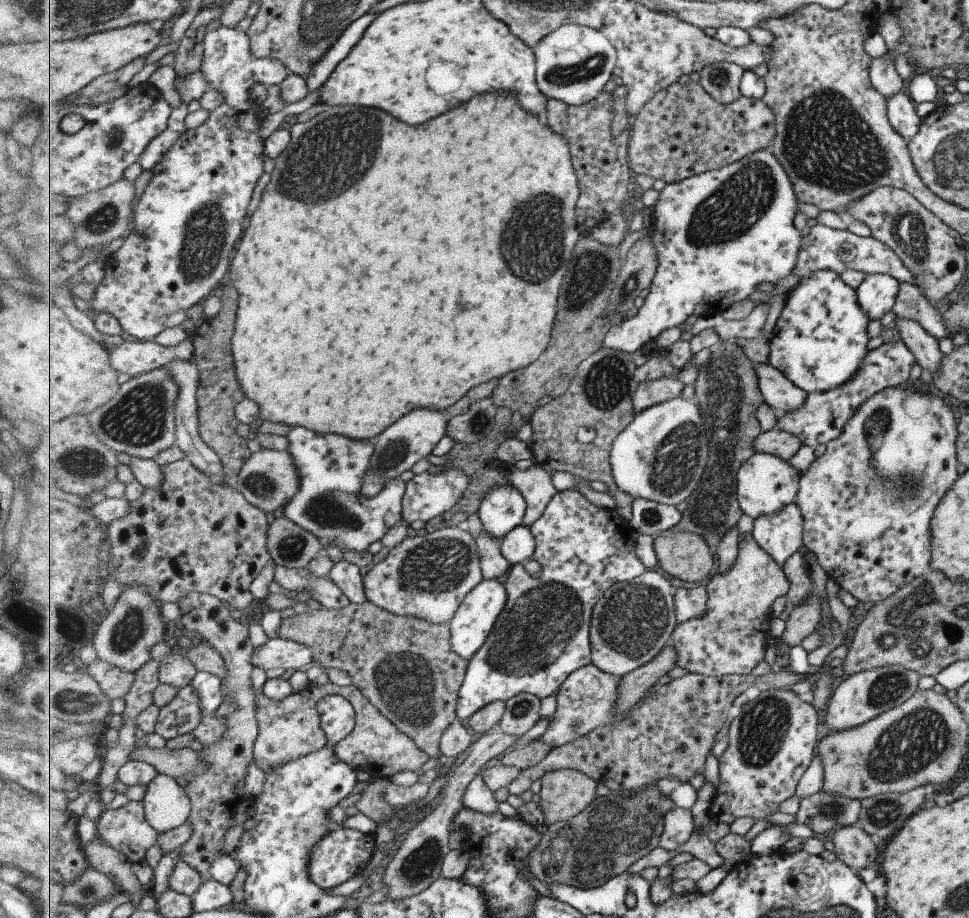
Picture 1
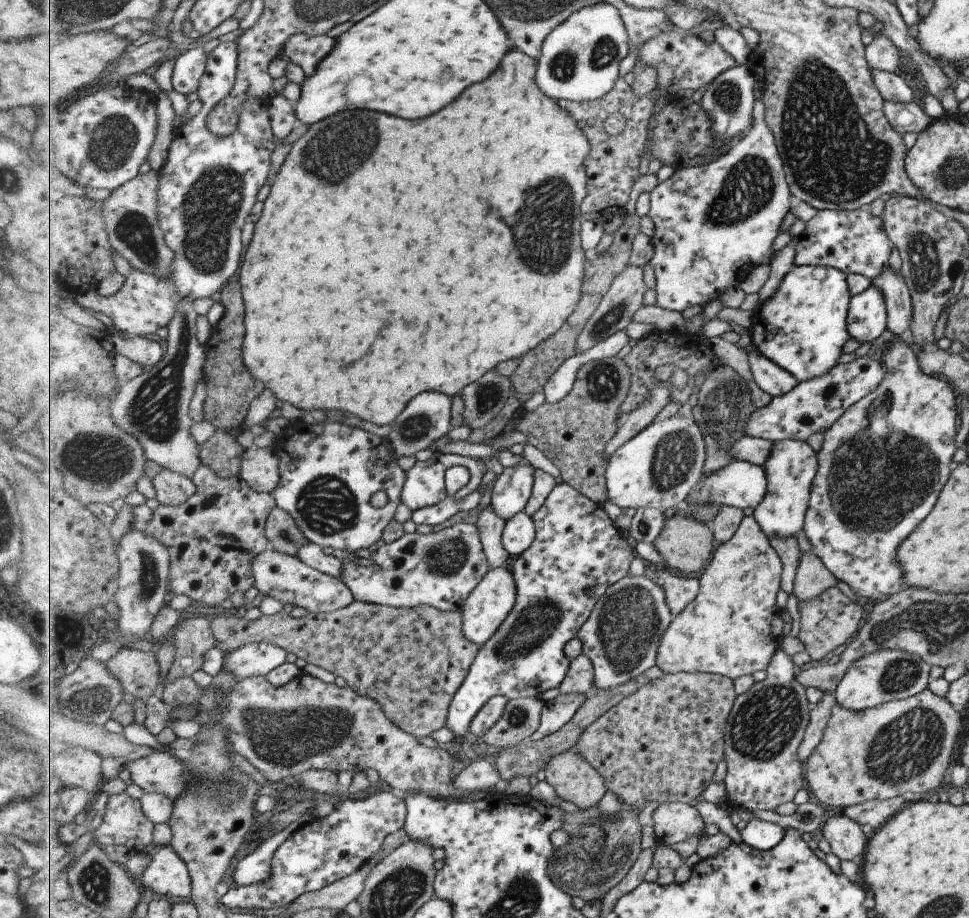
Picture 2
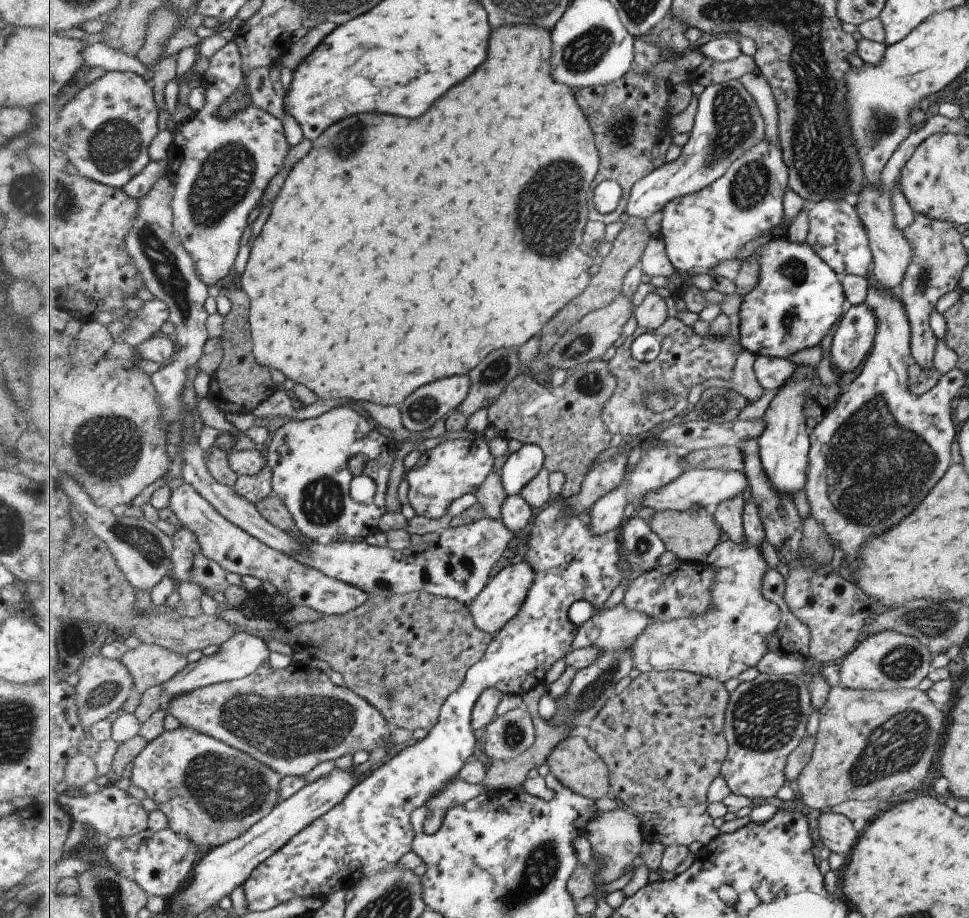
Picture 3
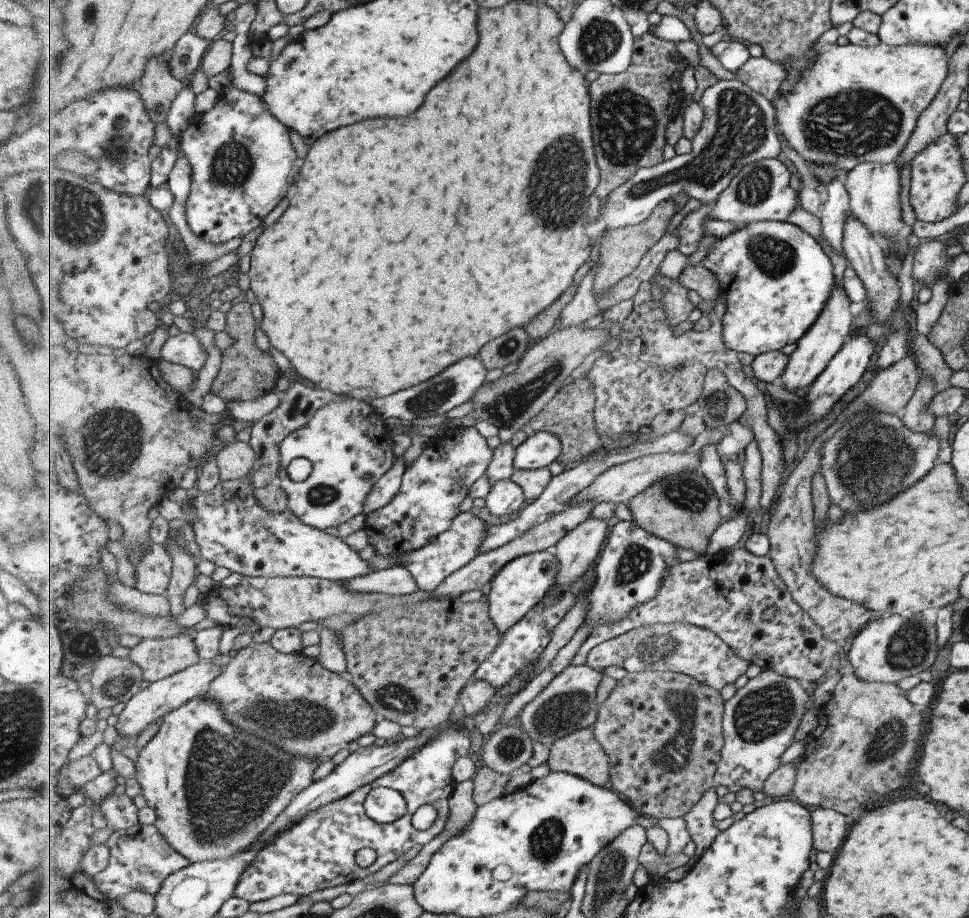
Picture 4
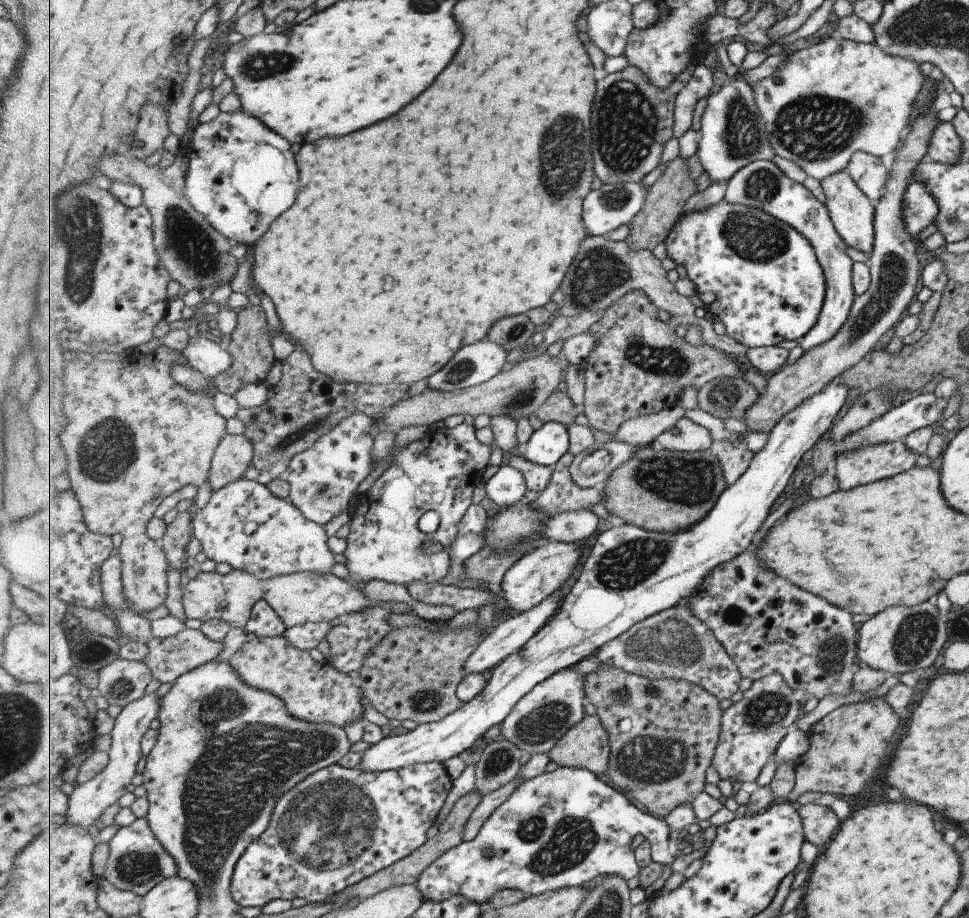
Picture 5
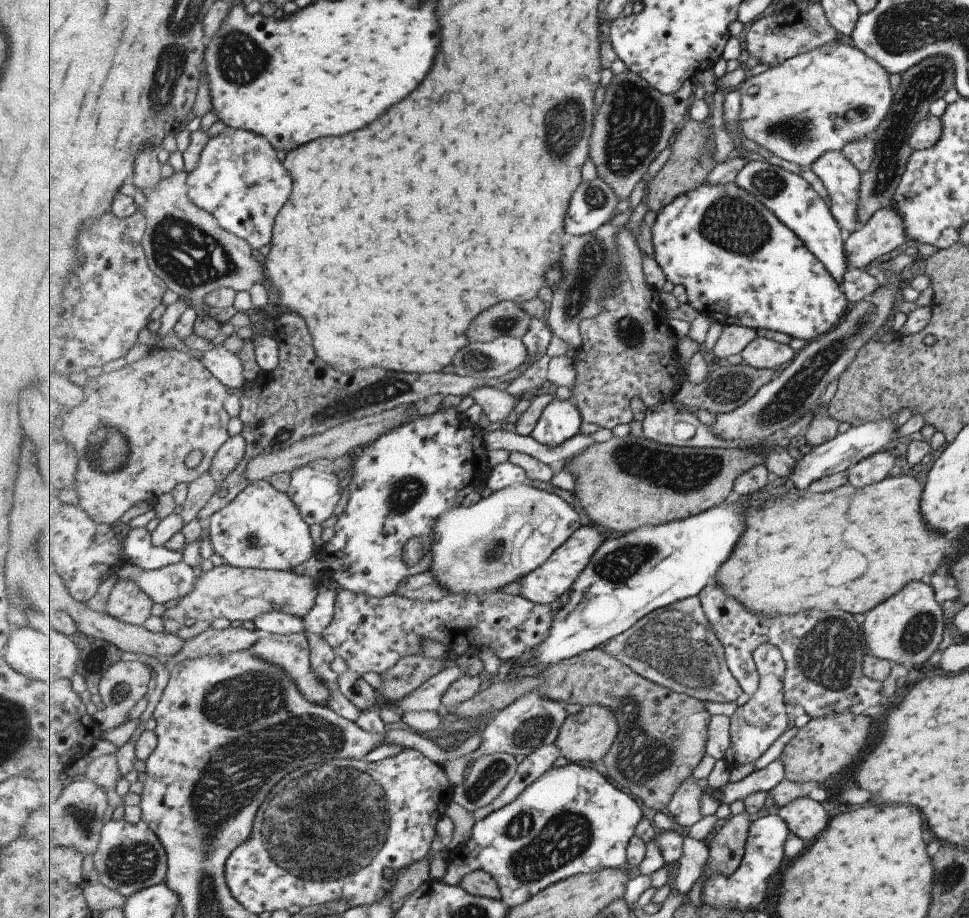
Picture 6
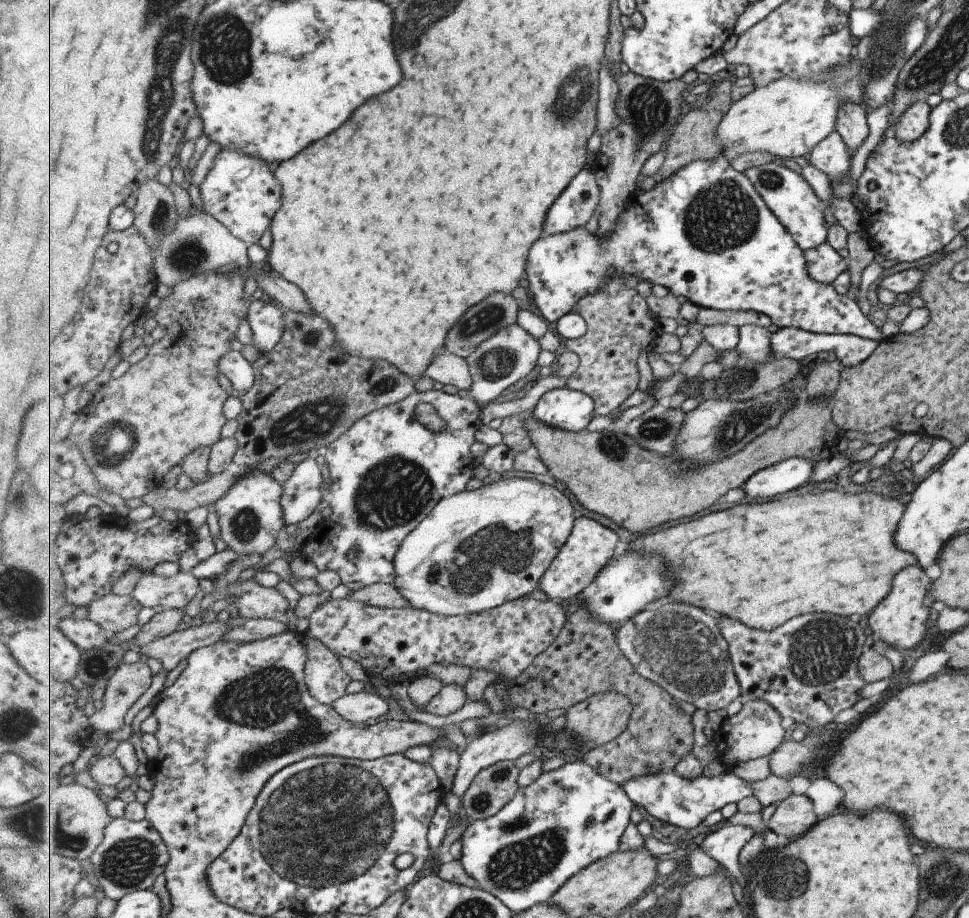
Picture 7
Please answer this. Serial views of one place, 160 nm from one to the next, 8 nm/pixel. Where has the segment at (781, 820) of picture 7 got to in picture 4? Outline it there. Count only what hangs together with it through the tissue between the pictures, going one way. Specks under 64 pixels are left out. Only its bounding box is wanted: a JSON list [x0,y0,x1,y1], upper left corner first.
[811,807,851,855]

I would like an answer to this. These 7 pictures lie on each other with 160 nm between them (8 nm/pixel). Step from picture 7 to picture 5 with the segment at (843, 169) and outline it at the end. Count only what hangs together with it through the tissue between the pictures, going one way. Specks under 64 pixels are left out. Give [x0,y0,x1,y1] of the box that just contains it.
[820,170,873,254]

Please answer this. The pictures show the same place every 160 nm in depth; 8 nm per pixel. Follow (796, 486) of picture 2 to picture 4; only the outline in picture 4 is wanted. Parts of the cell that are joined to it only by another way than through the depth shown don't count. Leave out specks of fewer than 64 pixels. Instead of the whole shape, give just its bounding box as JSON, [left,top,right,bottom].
[781,283,851,395]

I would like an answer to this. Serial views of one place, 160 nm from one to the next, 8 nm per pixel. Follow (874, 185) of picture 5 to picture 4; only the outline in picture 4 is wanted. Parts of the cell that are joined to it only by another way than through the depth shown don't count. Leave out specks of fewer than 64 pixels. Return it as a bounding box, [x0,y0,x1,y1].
[844,162,911,260]

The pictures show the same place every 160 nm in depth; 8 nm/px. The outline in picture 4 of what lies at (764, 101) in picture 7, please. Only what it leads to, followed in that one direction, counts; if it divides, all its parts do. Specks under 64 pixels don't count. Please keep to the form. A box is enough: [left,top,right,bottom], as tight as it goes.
[774,42,948,172]

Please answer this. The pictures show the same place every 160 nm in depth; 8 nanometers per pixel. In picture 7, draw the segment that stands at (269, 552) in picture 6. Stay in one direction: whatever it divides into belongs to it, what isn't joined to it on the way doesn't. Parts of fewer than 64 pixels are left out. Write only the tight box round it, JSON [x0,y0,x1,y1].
[215,467,285,556]

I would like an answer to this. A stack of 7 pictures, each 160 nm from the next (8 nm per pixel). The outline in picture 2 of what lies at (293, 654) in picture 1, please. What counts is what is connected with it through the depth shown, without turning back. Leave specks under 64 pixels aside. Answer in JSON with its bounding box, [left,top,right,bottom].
[227,642,291,678]

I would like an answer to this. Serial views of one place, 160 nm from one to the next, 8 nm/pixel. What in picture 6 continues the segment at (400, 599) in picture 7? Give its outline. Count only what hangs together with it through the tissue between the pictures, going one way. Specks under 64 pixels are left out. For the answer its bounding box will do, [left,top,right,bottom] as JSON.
[391,571,449,602]

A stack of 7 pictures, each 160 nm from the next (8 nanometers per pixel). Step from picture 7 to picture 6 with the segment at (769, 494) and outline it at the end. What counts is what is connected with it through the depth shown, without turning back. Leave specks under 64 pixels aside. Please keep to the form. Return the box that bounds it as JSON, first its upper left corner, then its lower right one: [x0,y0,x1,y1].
[787,419,897,492]

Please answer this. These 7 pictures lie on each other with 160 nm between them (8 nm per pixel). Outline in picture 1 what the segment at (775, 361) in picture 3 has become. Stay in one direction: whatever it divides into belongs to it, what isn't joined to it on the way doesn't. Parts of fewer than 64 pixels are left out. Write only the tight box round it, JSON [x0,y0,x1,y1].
[756,363,807,414]

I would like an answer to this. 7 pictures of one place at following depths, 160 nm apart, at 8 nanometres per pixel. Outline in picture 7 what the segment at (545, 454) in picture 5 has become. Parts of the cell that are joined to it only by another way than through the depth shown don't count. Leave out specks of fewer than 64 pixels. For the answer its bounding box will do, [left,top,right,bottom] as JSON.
[533,386,594,432]

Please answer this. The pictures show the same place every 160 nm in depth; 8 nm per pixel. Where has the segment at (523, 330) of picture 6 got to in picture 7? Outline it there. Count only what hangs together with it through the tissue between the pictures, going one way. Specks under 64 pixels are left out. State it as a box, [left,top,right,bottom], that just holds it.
[444,292,520,359]

